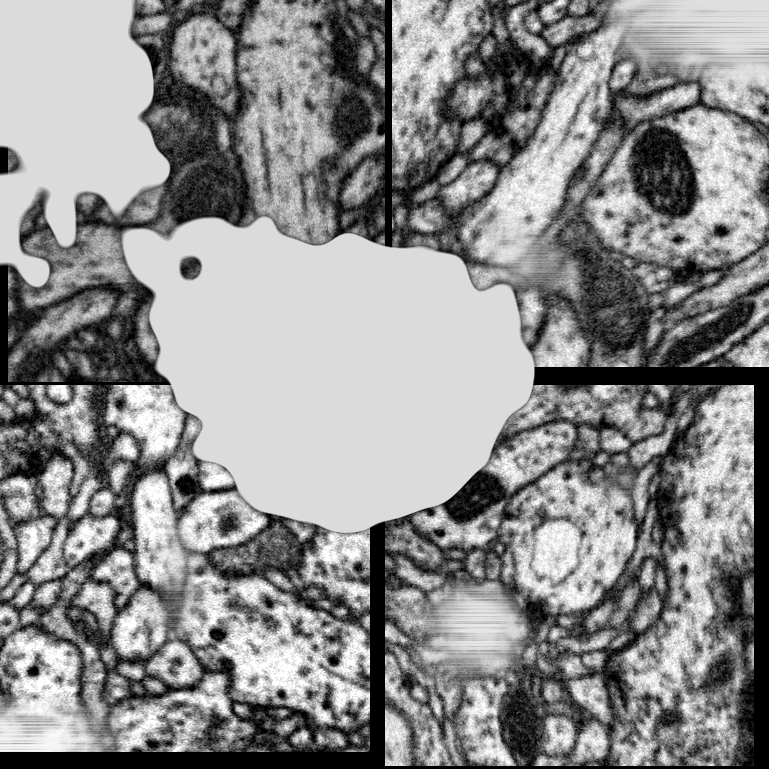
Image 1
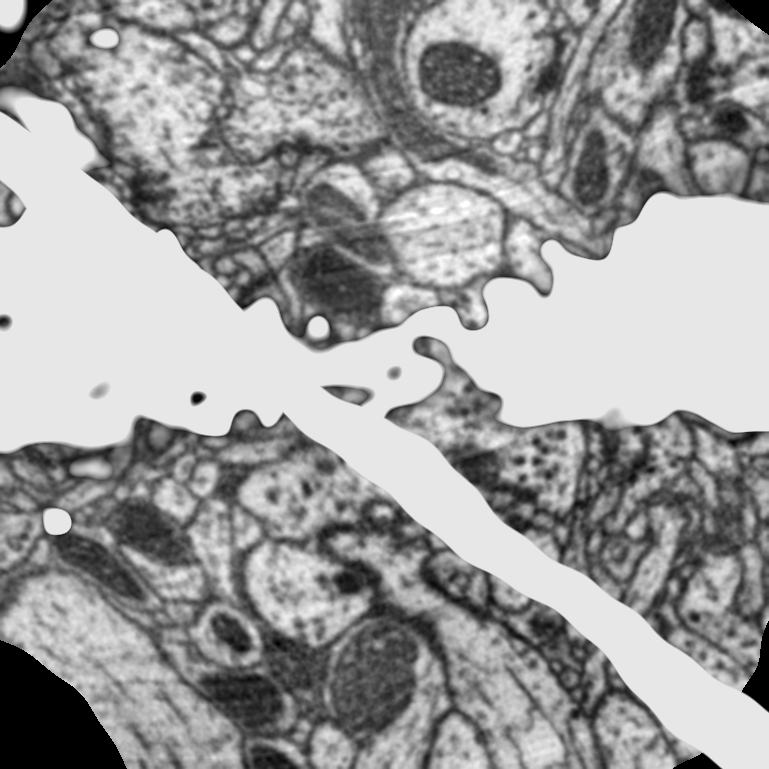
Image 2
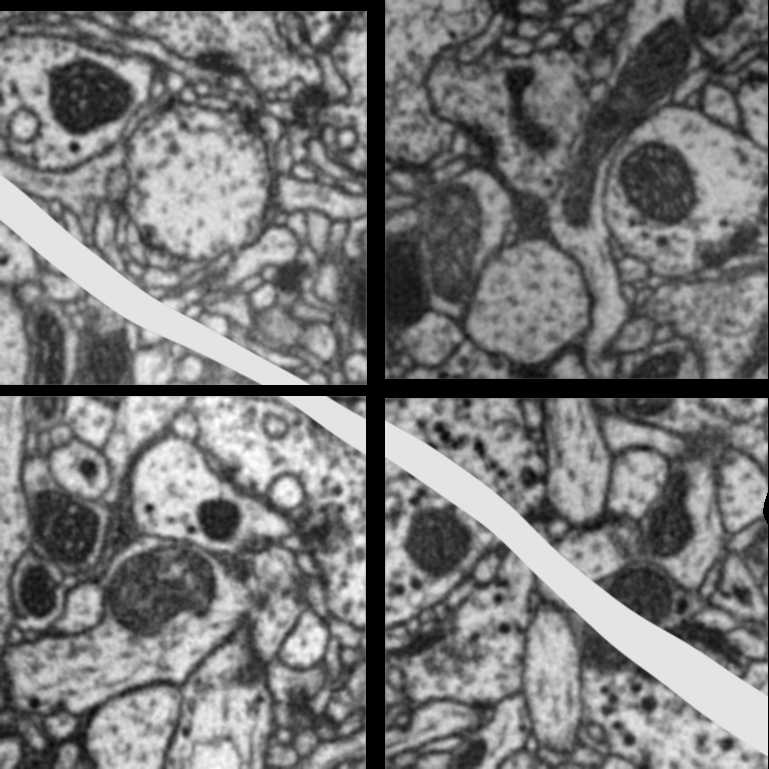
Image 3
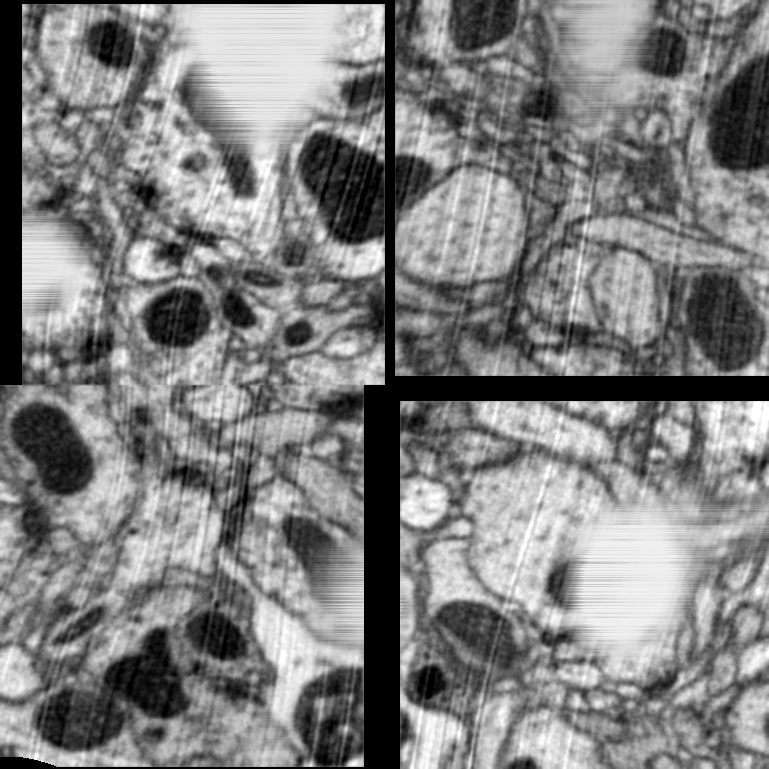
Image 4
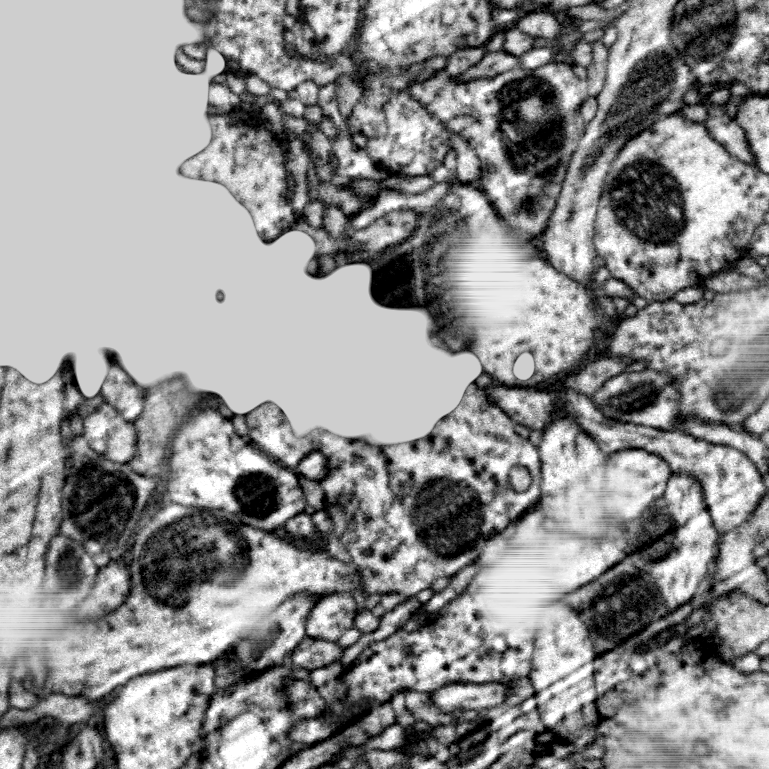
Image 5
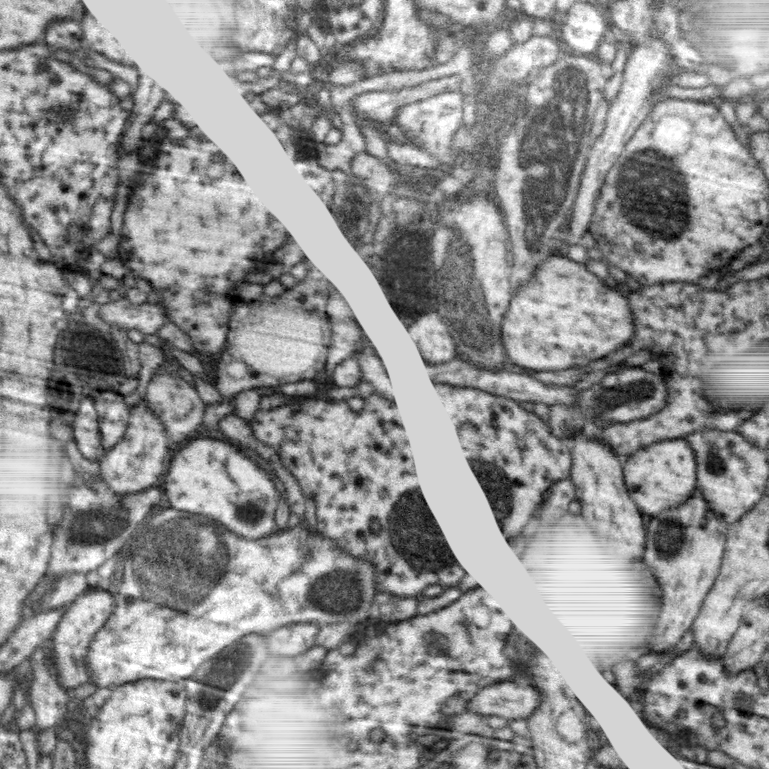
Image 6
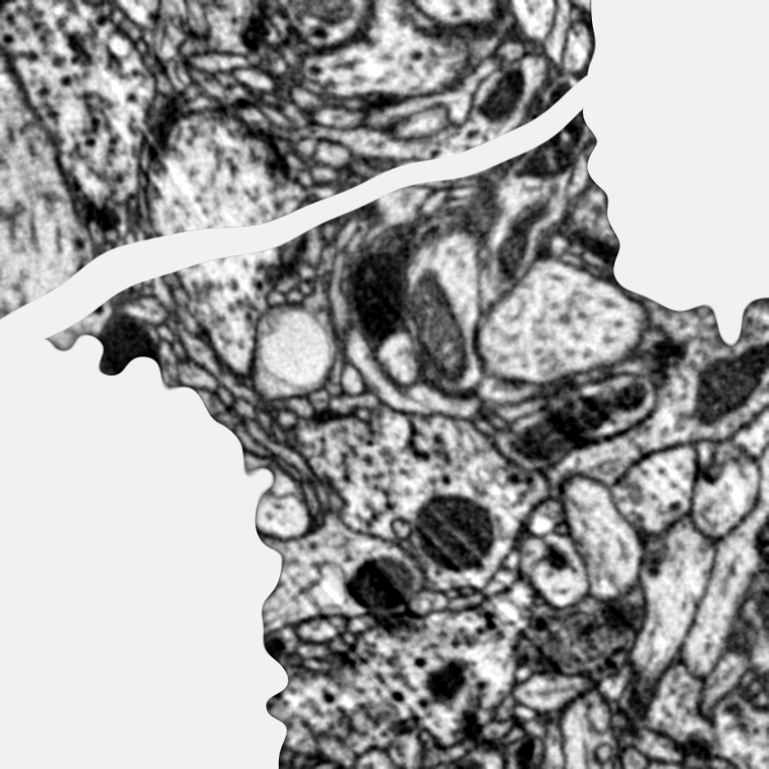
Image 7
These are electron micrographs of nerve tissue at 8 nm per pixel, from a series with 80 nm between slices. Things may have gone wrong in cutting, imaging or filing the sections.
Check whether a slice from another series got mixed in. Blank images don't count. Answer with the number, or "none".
4

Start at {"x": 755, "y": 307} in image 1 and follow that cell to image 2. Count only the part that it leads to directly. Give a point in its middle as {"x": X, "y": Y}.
{"x": 600, "y": 156}

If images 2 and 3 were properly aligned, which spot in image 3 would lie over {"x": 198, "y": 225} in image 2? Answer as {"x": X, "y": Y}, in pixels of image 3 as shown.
{"x": 324, "y": 155}

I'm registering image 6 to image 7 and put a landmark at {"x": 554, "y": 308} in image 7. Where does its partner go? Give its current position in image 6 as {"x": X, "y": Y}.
{"x": 575, "y": 308}

